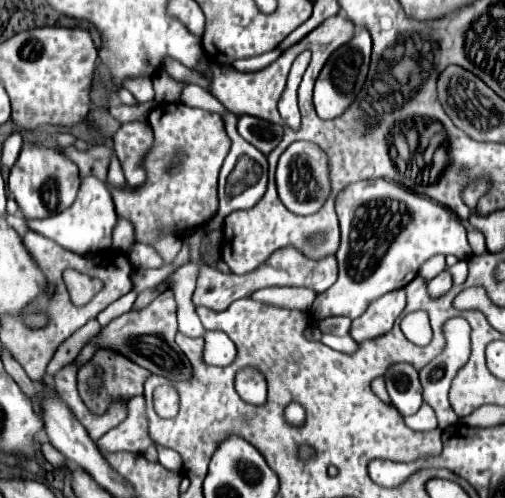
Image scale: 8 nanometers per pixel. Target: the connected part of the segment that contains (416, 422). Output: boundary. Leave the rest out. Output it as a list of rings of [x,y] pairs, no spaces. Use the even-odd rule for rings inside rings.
[[[421,405],[421,409],[413,415],[413,417],[405,417],[405,425],[407,427],[411,427],[411,429],[415,429],[415,431],[429,431],[429,429],[435,429],[437,425],[437,419],[433,419],[435,417],[435,413],[433,413],[433,409],[429,407],[429,405]],[[425,411],[429,411],[429,413],[425,413]],[[427,417],[431,417],[429,419],[429,425],[431,427],[423,427],[423,423],[427,423]]]

